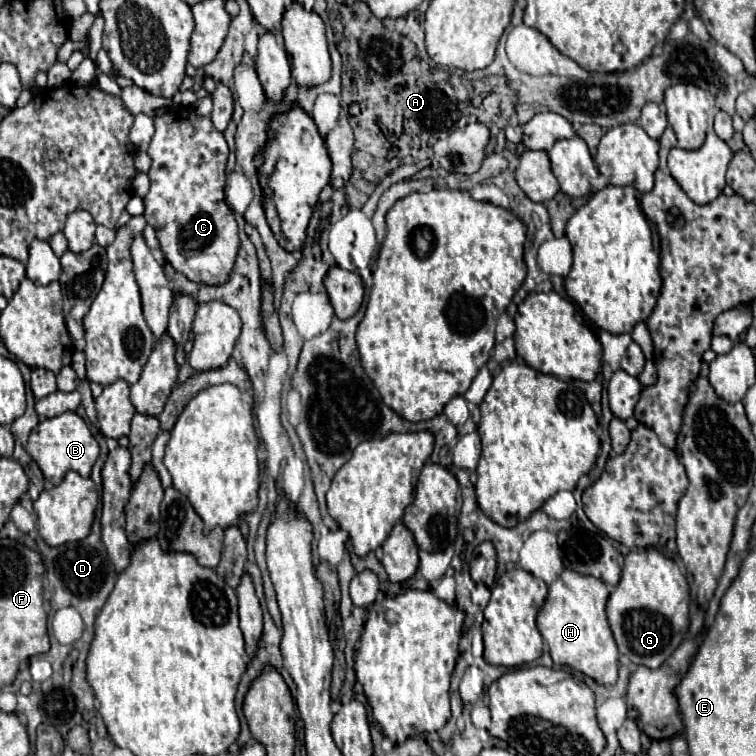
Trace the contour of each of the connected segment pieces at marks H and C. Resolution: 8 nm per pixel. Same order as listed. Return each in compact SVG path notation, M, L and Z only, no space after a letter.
M564 569L560 573L560 577L548 587L546 601L544 601L544 605L542 605L542 609L538 611L538 617L536 617L536 627L542 633L544 641L548 641L550 655L552 655L552 661L556 665L566 665L574 671L580 671L580 673L592 677L600 685L612 687L618 679L618 649L616 649L616 641L612 637L610 625L608 625L608 619L606 619L608 595L610 595L610 591L604 585L604 581L600 581L596 577L572 573L572 569Z
M170 109L162 115L156 115L154 125L156 125L156 133L148 147L152 165L148 171L150 191L144 197L146 223L156 229L160 247L166 253L168 263L178 273L186 275L194 283L222 285L230 277L240 245L236 219L224 197L226 161L228 161L226 139L222 133L214 129L210 117L202 117L192 109Z

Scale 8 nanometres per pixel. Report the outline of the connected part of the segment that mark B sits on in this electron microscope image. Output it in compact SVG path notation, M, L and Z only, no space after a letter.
M72 411L52 419L42 419L38 427L30 433L26 449L32 455L32 459L38 463L40 471L44 473L44 479L50 481L52 485L58 485L68 471L76 471L82 477L90 477L92 465L96 463L100 451L86 421Z

